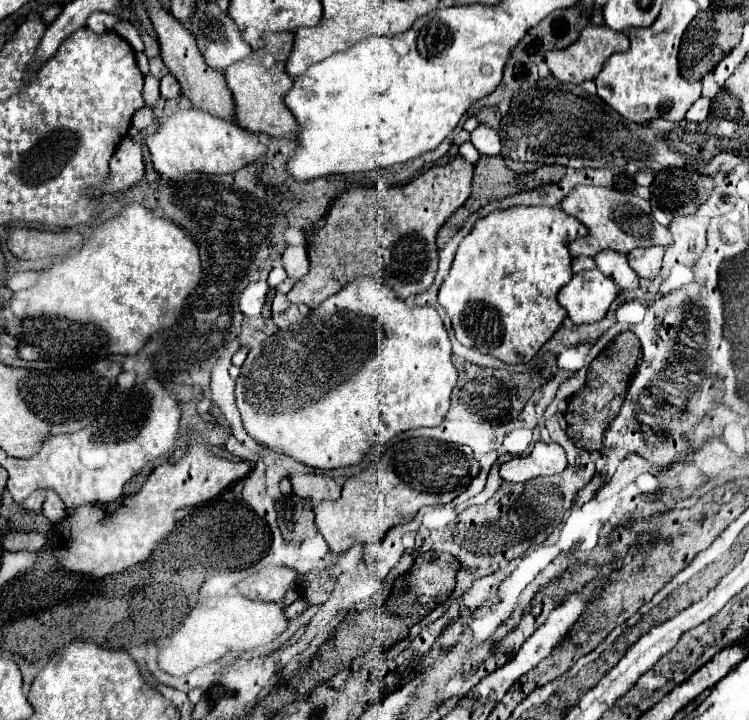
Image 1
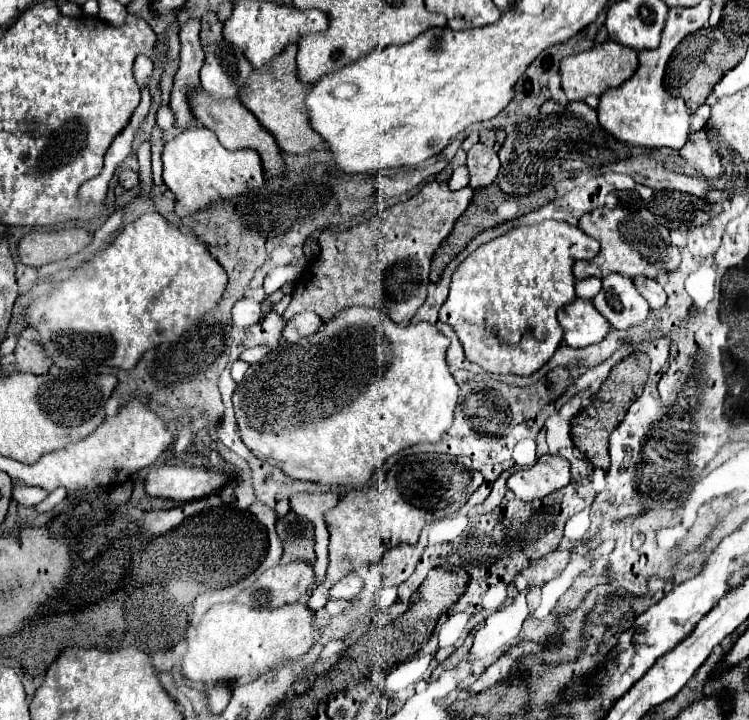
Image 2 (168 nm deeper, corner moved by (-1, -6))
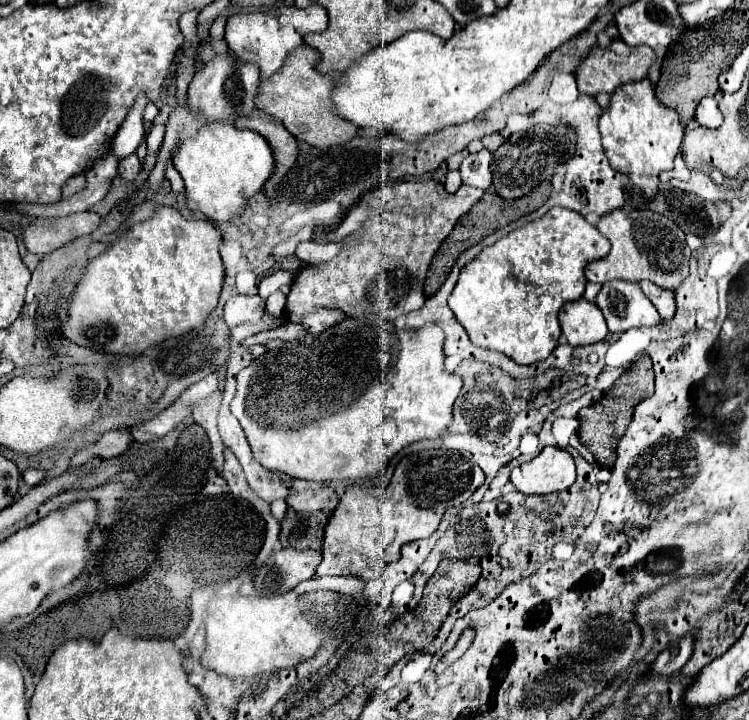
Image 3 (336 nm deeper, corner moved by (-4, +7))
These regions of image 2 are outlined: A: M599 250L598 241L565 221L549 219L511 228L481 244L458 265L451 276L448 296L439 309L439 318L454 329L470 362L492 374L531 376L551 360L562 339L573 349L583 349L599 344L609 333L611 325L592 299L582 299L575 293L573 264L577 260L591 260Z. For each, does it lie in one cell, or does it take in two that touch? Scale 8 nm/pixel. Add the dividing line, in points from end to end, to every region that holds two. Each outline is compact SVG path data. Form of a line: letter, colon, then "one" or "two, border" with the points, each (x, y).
A: two, border (577, 297), (563, 305), (556, 313), (557, 321), (562, 328), (563, 338)

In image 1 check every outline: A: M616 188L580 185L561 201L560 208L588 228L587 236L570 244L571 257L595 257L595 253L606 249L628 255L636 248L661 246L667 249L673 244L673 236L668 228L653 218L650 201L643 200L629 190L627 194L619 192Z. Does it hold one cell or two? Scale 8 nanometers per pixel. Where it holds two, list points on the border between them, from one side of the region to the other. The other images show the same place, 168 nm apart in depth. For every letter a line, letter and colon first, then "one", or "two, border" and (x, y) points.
A: one

